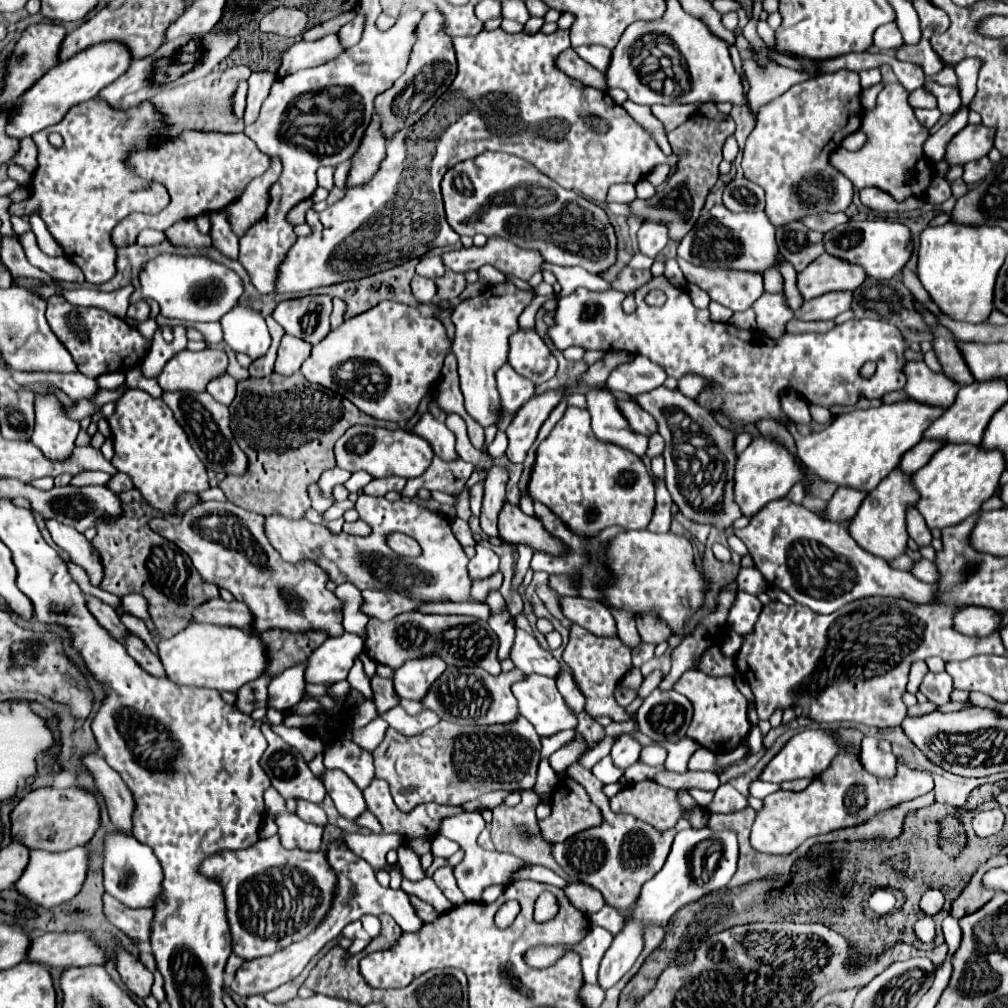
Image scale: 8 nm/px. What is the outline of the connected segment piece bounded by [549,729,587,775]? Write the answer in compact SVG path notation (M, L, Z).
M575 729L575 732L576 737L573 741L569 741L567 745L563 745L561 749L557 749L557 751L549 757L549 763L551 763L551 767L555 769L557 775L561 775L561 771L565 771L571 763L575 763L575 761L583 755L583 751L585 751L585 747L587 747L585 737L583 737L577 729Z

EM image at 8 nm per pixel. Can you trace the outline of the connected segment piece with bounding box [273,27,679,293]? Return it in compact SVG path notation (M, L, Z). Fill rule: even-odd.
M499 27L493 31L483 29L475 37L453 37L453 47L457 53L457 77L453 79L451 87L437 99L425 117L421 117L415 125L395 133L391 139L393 143L387 143L385 163L381 163L371 183L365 183L365 187L347 189L343 199L321 213L307 213L307 223L313 233L309 237L299 237L289 249L285 263L279 267L277 287L273 293L297 293L351 279L363 279L387 271L389 267L397 267L409 259L421 257L435 247L453 247L459 241L459 235L445 221L439 181L457 161L473 159L483 151L505 151L509 155L517 155L533 163L561 187L579 191L593 203L605 203L607 191L613 183L637 183L655 165L677 163L679 157L675 153L665 155L645 133L645 129L605 91L585 87L557 69L553 51L549 47L551 41L557 43L557 39L569 39L569 31L559 29L551 35L527 35L521 31L509 35ZM451 137L459 139L459 143L453 145L453 151Z

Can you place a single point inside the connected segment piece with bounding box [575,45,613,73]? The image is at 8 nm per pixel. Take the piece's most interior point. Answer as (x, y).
(598, 56)

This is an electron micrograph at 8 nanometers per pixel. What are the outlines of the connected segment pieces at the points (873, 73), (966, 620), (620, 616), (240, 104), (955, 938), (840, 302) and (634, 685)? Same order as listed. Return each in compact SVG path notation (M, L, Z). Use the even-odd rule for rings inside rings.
M879 69L861 71L859 77L861 77L861 87L871 87L871 85L875 85L875 83L881 81L881 71L879 71Z
M961 605L953 615L953 629L969 637L993 635L1001 625L1001 615L989 607Z
M613 611L613 617L617 621L617 629L619 629L619 639L627 643L627 647L635 649L641 639L637 635L637 627L635 627L635 615L633 613L623 613L623 611Z
M241 83L239 85L239 91L235 95L235 101L233 101L233 111L237 117L243 115L243 109L245 109L245 95L247 95L247 83Z
M947 917L943 921L943 935L945 935L945 943L949 945L949 953L953 953L959 947L959 941L961 941L961 927L959 927L957 919Z
M849 291L825 293L821 297L803 301L803 305L795 311L795 317L801 321L827 321L827 319L835 319L839 313L847 311L849 305L851 305Z
M631 669L629 675L625 675L625 679L621 679L621 683L617 683L617 687L621 687L621 689L639 689L641 683L643 683L641 671L639 669Z

